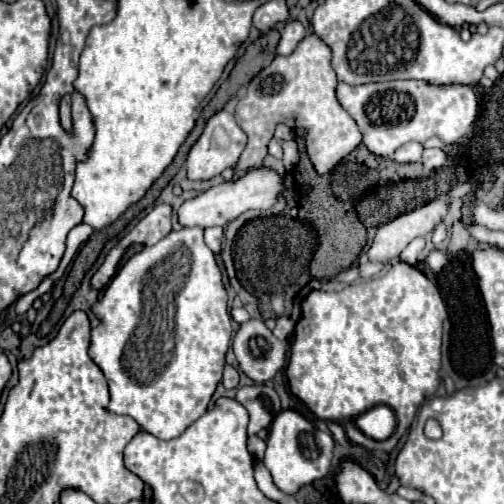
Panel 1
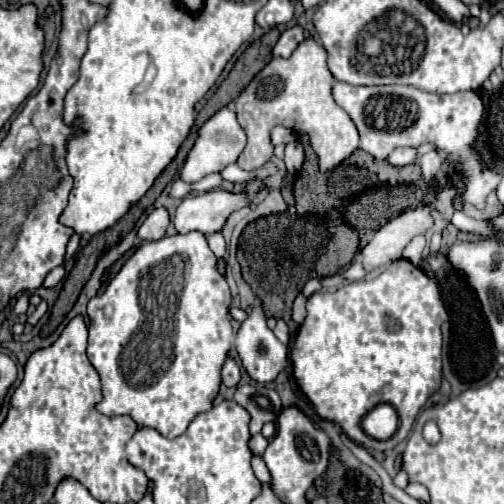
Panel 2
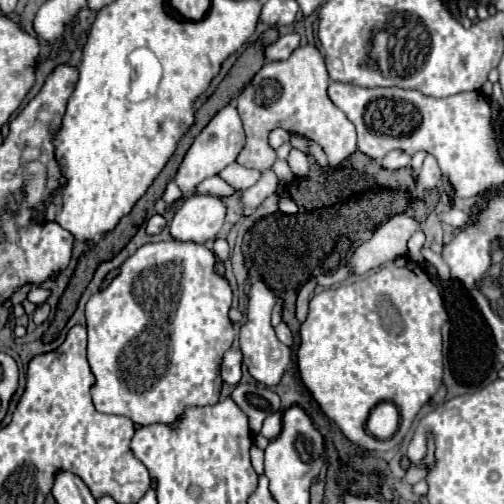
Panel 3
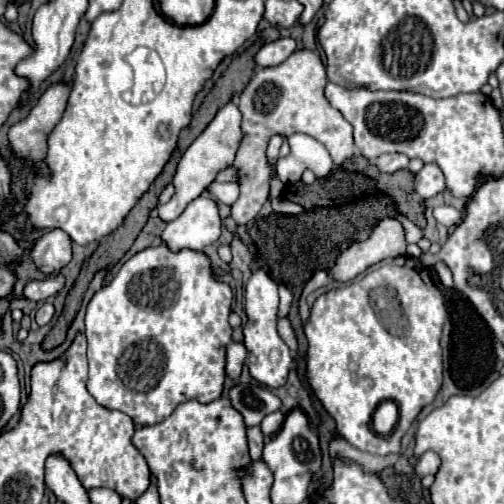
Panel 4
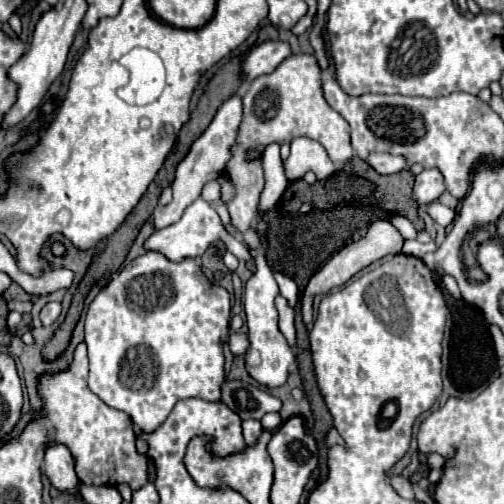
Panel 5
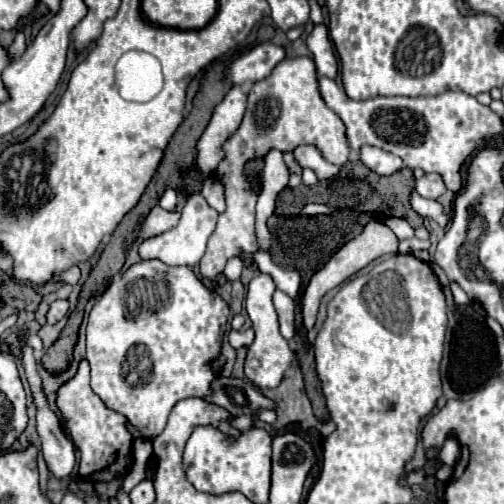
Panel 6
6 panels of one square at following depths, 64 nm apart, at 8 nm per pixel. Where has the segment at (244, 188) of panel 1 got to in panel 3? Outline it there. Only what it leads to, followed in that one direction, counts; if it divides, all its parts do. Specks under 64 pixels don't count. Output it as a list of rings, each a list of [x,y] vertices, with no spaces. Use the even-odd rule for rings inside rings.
[[[194,194],[184,200],[168,228],[176,240],[208,242],[218,236],[224,218],[226,218],[224,198]]]

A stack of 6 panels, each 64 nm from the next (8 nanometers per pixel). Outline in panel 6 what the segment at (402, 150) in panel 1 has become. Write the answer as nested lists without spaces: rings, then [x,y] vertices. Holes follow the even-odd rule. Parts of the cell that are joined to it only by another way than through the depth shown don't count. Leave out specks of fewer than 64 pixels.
[[[364,146],[362,148],[362,156],[360,160],[376,174],[380,176],[390,176],[394,172],[398,172],[402,168],[402,160],[390,152],[384,152],[380,148],[372,148],[372,146]]]

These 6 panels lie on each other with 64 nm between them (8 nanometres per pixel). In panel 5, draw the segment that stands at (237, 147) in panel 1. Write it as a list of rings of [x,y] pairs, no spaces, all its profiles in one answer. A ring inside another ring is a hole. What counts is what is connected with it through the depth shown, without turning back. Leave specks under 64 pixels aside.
[[[234,94],[232,98],[228,98],[216,112],[214,120],[210,122],[210,126],[202,132],[200,138],[194,140],[194,144],[190,146],[188,154],[184,156],[184,160],[178,164],[176,168],[176,178],[172,182],[172,190],[174,190],[174,198],[168,206],[156,206],[154,214],[152,214],[152,222],[156,228],[164,228],[164,226],[170,226],[174,222],[180,220],[180,216],[184,214],[186,206],[190,206],[202,192],[204,184],[216,180],[226,164],[230,162],[232,158],[232,148],[236,144],[236,136],[238,136],[238,126],[242,122],[242,100],[238,94]]]

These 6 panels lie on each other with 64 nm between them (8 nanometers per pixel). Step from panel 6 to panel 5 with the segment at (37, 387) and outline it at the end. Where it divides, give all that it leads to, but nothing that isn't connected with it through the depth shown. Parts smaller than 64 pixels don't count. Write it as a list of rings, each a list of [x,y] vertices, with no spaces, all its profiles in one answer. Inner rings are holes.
[[[54,444],[46,450],[44,474],[56,490],[80,498],[80,482],[74,472],[74,458],[62,444]]]

